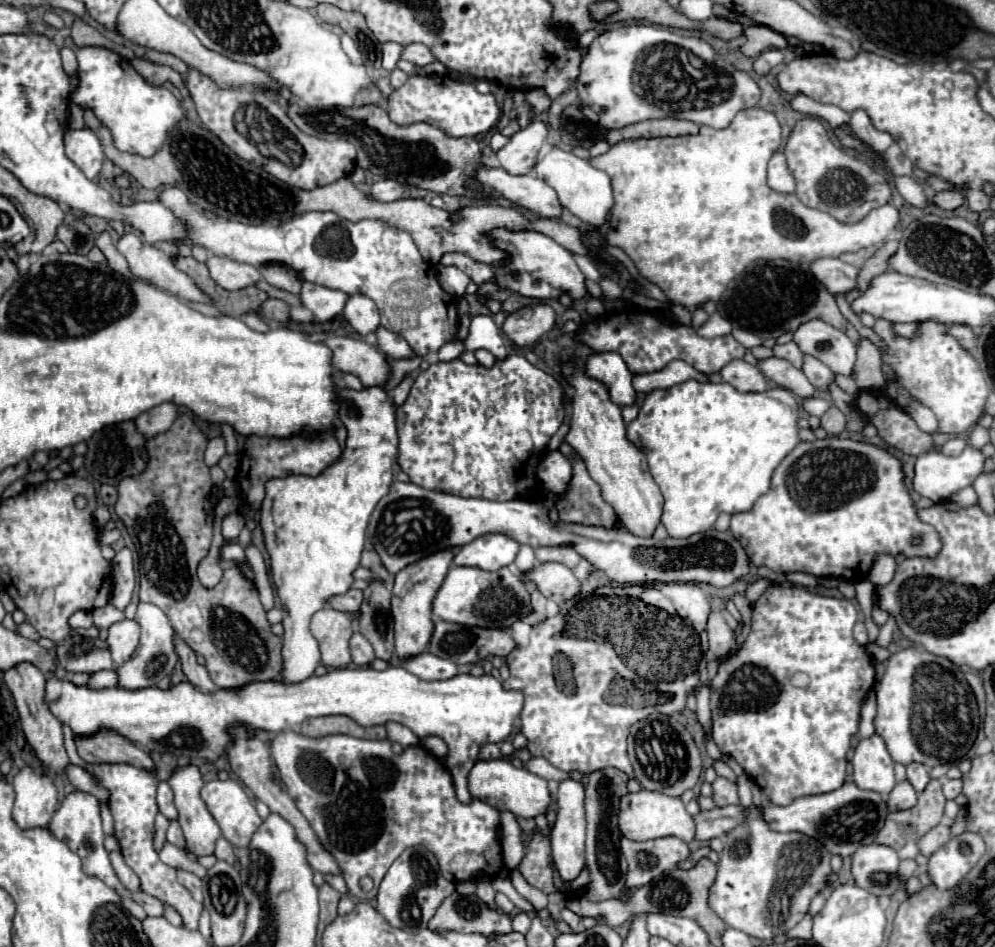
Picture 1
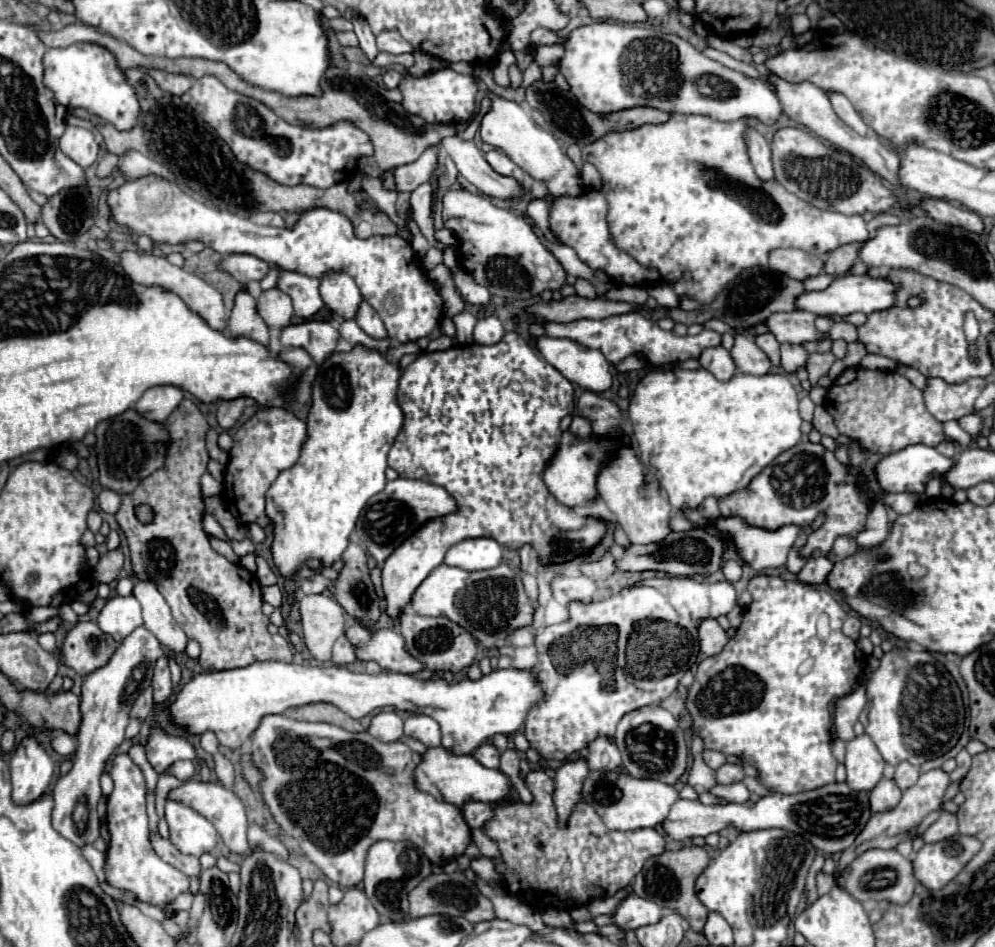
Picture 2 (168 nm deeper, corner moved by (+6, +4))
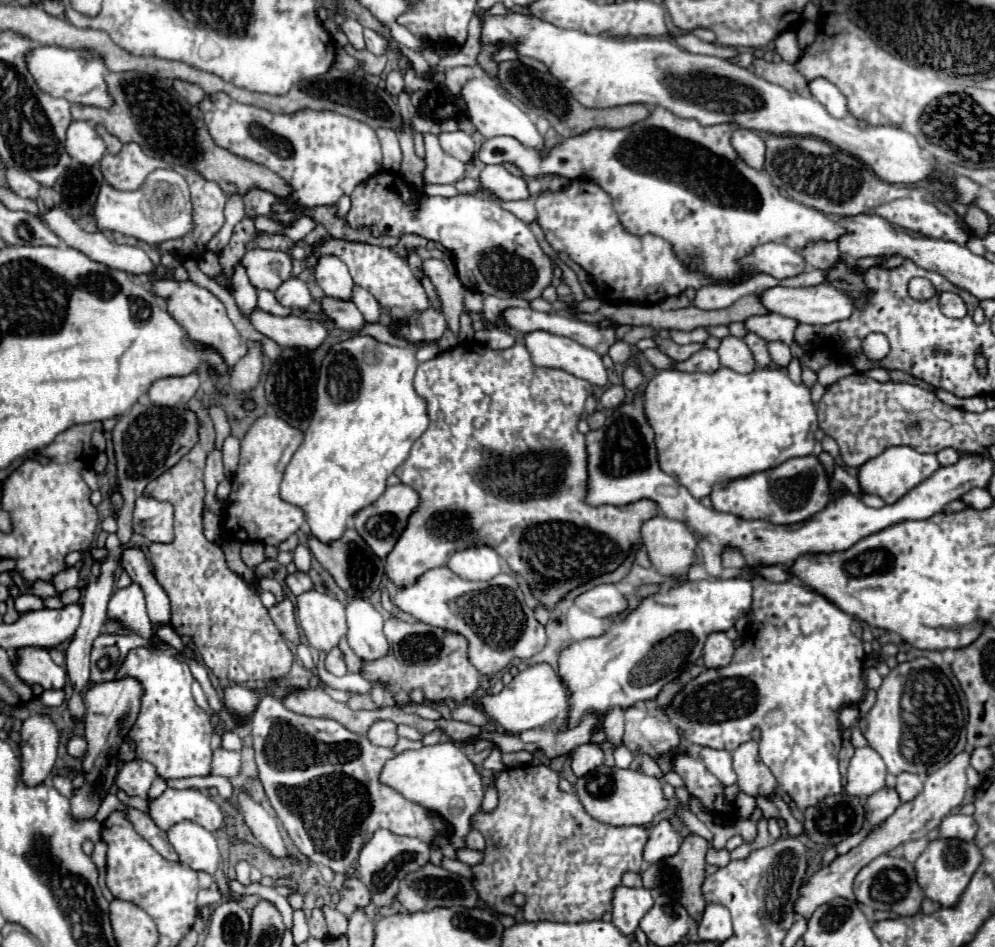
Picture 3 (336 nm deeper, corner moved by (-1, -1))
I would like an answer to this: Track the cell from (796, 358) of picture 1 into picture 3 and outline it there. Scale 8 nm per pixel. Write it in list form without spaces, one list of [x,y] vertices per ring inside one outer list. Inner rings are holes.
[[[748,332],[748,334],[744,336],[744,342],[750,346],[750,350],[752,350],[754,360],[756,360],[756,364],[758,364],[758,366],[766,368],[766,366],[770,366],[770,364],[772,364],[772,358],[768,356],[768,342],[766,342],[764,338],[756,336],[754,332]]]

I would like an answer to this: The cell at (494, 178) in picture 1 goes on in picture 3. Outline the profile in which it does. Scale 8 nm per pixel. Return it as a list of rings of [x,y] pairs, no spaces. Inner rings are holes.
[[[442,132],[440,136],[440,146],[444,148],[444,152],[448,152],[450,156],[458,158],[464,164],[470,164],[476,160],[476,144],[472,140],[472,136],[468,136],[466,132]]]

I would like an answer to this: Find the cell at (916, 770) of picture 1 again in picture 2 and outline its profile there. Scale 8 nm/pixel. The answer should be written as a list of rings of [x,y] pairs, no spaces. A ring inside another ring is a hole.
[[[899,763],[897,767],[895,767],[895,783],[897,783],[897,787],[901,789],[901,791],[905,791],[905,789],[909,789],[909,787],[913,787],[915,783],[917,783],[917,779],[919,779],[919,769],[917,767],[913,767],[911,763]]]

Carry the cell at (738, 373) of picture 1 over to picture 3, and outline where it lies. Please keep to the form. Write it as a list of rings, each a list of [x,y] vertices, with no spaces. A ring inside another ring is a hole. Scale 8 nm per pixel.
[[[710,348],[698,350],[686,362],[676,362],[676,370],[680,370],[680,372],[706,372],[706,374],[712,374],[718,368],[720,368],[718,352],[710,350]]]

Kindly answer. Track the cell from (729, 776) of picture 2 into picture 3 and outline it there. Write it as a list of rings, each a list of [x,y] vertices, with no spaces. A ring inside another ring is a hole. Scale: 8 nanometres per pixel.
[[[756,738],[742,744],[734,754],[734,772],[738,776],[738,788],[750,796],[768,796],[774,792],[776,780],[758,756]]]

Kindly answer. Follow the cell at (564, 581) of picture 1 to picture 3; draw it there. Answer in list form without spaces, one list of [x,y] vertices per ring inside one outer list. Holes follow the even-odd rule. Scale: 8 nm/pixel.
[[[598,584],[592,590],[582,592],[574,600],[574,604],[580,610],[590,612],[590,614],[600,616],[600,618],[614,616],[614,614],[620,614],[622,610],[626,610],[626,600],[614,584]]]

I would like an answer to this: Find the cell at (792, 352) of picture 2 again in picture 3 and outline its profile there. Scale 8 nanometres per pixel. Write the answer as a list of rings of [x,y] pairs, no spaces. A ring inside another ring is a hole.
[[[768,342],[768,350],[772,356],[772,362],[776,362],[780,368],[786,368],[792,362],[790,346],[786,346],[784,342]]]

